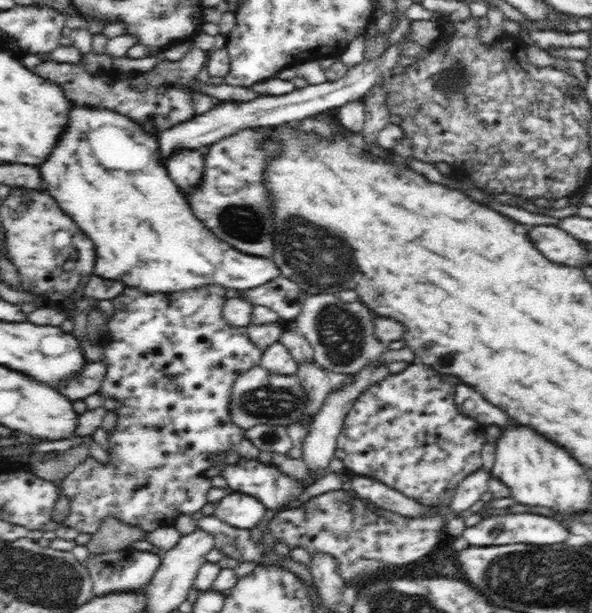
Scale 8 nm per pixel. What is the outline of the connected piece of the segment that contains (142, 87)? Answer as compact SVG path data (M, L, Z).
M195 44L178 61L160 58L157 66L147 73L135 77L122 74L120 70L101 70L99 73L88 71L84 63L60 63L47 59L32 70L41 78L58 84L64 95L74 104L90 108L108 108L108 111L120 112L138 122L148 132L162 133L173 125L188 121L194 117L192 103L192 83L196 75L207 62L207 52Z

